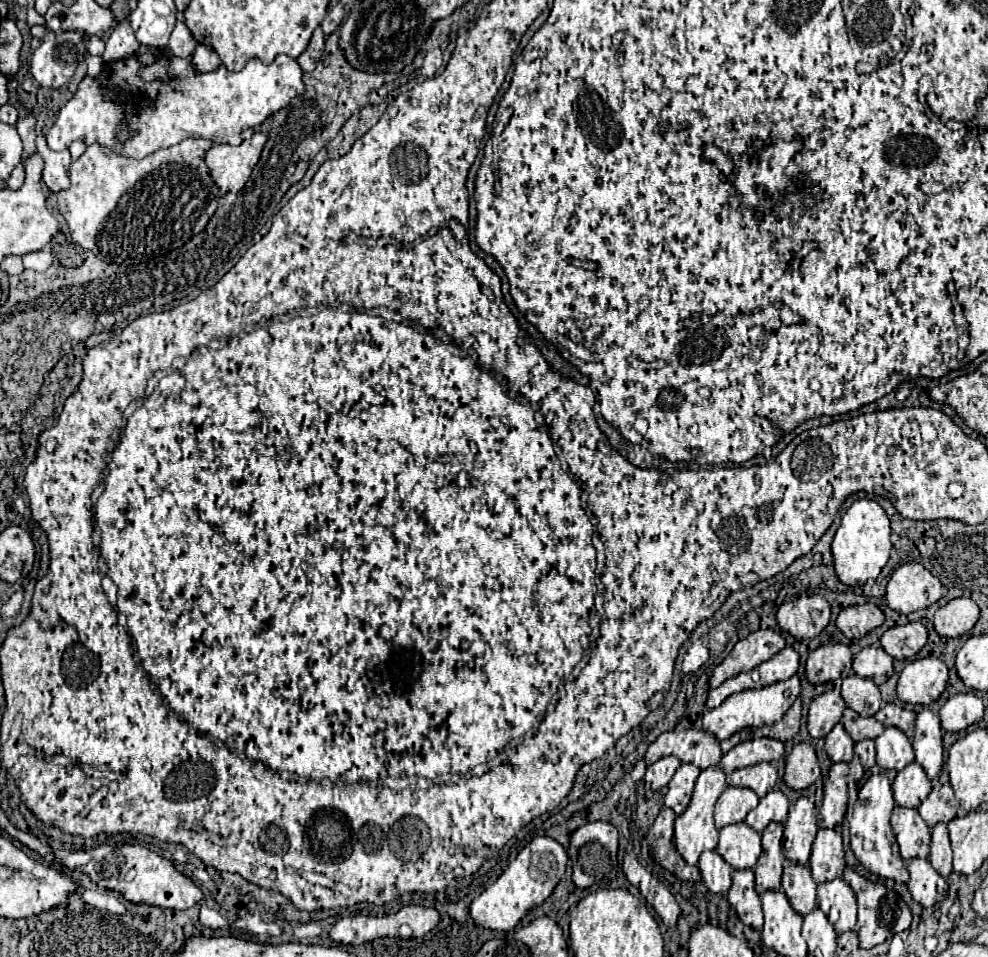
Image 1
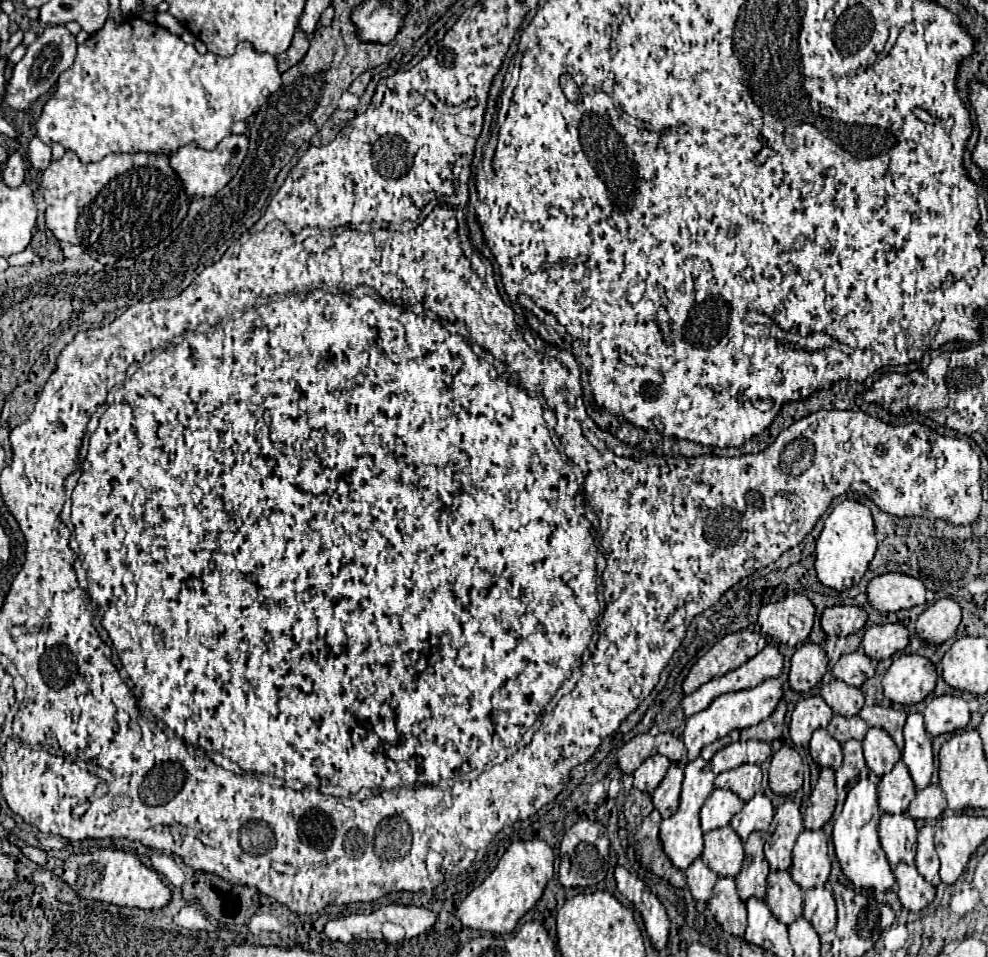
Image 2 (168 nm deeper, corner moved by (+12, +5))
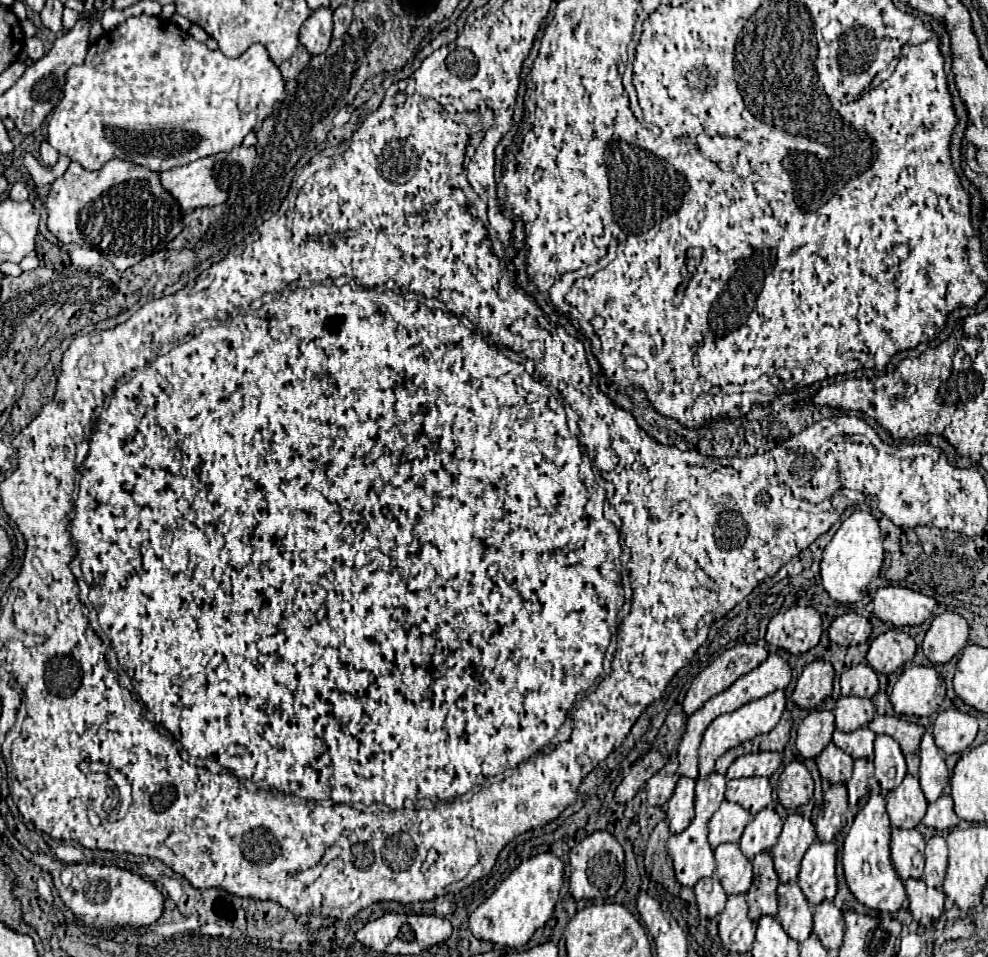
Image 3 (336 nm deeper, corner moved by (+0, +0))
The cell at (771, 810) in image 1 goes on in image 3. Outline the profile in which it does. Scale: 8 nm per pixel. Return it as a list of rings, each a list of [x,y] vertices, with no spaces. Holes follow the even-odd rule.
[[[772,806],[760,810],[754,820],[746,826],[742,838],[740,838],[740,850],[742,854],[752,860],[756,854],[760,852],[768,852],[778,836],[782,832],[782,820],[776,814],[776,810]]]

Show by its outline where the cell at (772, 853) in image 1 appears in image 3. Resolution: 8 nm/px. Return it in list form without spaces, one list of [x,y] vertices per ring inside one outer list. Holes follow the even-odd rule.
[[[762,852],[752,860],[754,866],[754,880],[750,890],[746,892],[748,902],[748,918],[758,922],[760,916],[776,916],[776,886],[778,876],[774,870],[772,856]]]

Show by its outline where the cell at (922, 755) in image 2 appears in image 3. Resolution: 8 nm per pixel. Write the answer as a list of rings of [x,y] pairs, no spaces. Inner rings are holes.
[[[926,732],[920,744],[920,786],[926,800],[928,802],[938,800],[948,782],[950,782],[950,774],[944,764],[944,756],[936,748],[932,734]]]

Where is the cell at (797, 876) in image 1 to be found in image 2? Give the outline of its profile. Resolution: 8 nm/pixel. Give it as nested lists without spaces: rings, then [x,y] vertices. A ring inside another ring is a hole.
[[[770,871],[766,903],[776,919],[786,925],[802,915],[802,887],[792,879],[790,871]]]

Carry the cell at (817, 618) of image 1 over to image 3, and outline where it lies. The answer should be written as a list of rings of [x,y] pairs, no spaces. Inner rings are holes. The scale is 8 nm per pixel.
[[[794,606],[788,612],[778,614],[770,620],[766,630],[766,642],[790,654],[802,654],[818,644],[820,634],[820,614],[810,606]]]

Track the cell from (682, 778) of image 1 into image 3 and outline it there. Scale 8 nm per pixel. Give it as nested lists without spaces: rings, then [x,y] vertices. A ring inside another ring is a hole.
[[[682,776],[676,784],[672,798],[664,806],[666,820],[668,820],[672,834],[682,832],[692,822],[692,816],[694,816],[694,786],[696,786],[696,780]]]

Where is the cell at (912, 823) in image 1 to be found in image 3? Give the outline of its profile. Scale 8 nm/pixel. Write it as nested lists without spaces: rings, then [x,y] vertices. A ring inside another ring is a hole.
[[[892,830],[890,858],[902,880],[922,878],[924,870],[924,838],[918,830]]]

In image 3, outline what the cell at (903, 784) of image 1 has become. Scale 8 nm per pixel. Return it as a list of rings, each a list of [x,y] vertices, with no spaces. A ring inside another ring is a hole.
[[[906,774],[904,782],[886,796],[886,810],[894,828],[914,828],[924,818],[926,806],[928,802],[922,794],[918,778],[910,774]]]

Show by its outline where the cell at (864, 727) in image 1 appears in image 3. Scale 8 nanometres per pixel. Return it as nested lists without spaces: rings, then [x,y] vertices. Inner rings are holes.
[[[864,726],[860,730],[854,730],[848,734],[836,730],[832,736],[832,742],[840,750],[848,752],[854,760],[858,760],[858,758],[872,760],[874,758],[874,738],[876,738],[876,734],[868,726]]]

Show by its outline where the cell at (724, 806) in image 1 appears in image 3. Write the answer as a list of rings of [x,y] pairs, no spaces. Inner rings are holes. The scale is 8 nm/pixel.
[[[722,802],[716,814],[710,818],[708,824],[708,844],[716,848],[724,842],[738,842],[744,828],[752,822],[752,814],[746,812],[740,804]]]

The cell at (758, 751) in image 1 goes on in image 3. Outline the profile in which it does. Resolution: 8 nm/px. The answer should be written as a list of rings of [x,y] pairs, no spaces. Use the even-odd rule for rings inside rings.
[[[756,752],[740,756],[728,768],[726,780],[732,778],[750,778],[750,776],[764,776],[770,778],[778,766],[782,764],[782,756],[778,752]]]

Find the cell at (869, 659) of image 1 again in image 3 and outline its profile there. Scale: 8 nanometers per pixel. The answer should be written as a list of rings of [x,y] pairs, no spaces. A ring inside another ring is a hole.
[[[858,664],[840,676],[840,686],[842,696],[872,698],[878,692],[878,676],[868,664]]]

